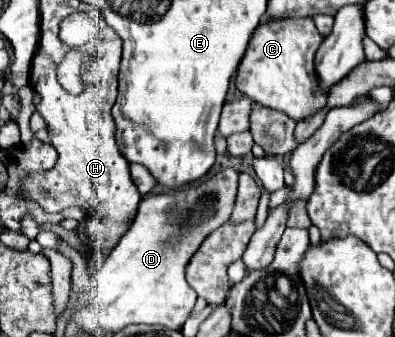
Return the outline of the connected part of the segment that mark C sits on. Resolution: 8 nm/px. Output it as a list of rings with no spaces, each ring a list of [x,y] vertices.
[[[286,18],[286,22],[264,22],[254,30],[246,54],[238,66],[238,74],[236,74],[238,90],[266,108],[288,114],[296,122],[312,116],[314,112],[322,110],[328,104],[328,90],[320,86],[318,74],[314,70],[314,54],[322,40],[324,36],[316,30],[312,18]]]

